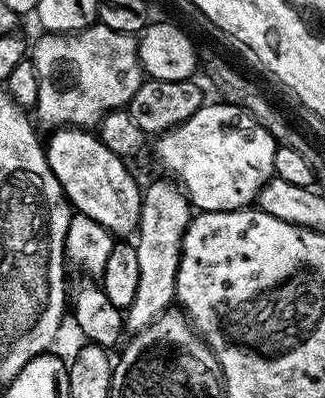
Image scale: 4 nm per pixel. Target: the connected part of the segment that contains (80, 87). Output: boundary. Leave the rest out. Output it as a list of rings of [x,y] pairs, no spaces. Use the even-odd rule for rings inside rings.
[[[96,21],[84,31],[43,33],[40,36],[29,51],[31,64],[37,69],[37,101],[33,115],[40,124],[43,122],[45,126],[51,127],[50,129],[98,128],[108,113],[126,108],[133,93],[141,89],[145,76],[139,60],[139,40],[134,34],[114,32],[113,29]]]

